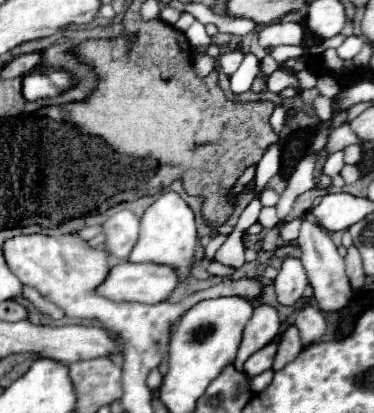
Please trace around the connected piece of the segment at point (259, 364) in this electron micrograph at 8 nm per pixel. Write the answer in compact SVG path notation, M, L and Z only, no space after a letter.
M284 322L282 326L280 326L280 334L268 344L268 346L264 346L262 350L258 350L258 352L254 352L248 360L246 360L246 364L244 364L244 370L248 372L248 376L256 376L256 374L262 374L264 370L268 370L270 366L272 366L272 360L274 360L274 354L276 354L276 350L278 350L278 344L280 344L280 340L282 340L282 334L288 330L288 324Z

